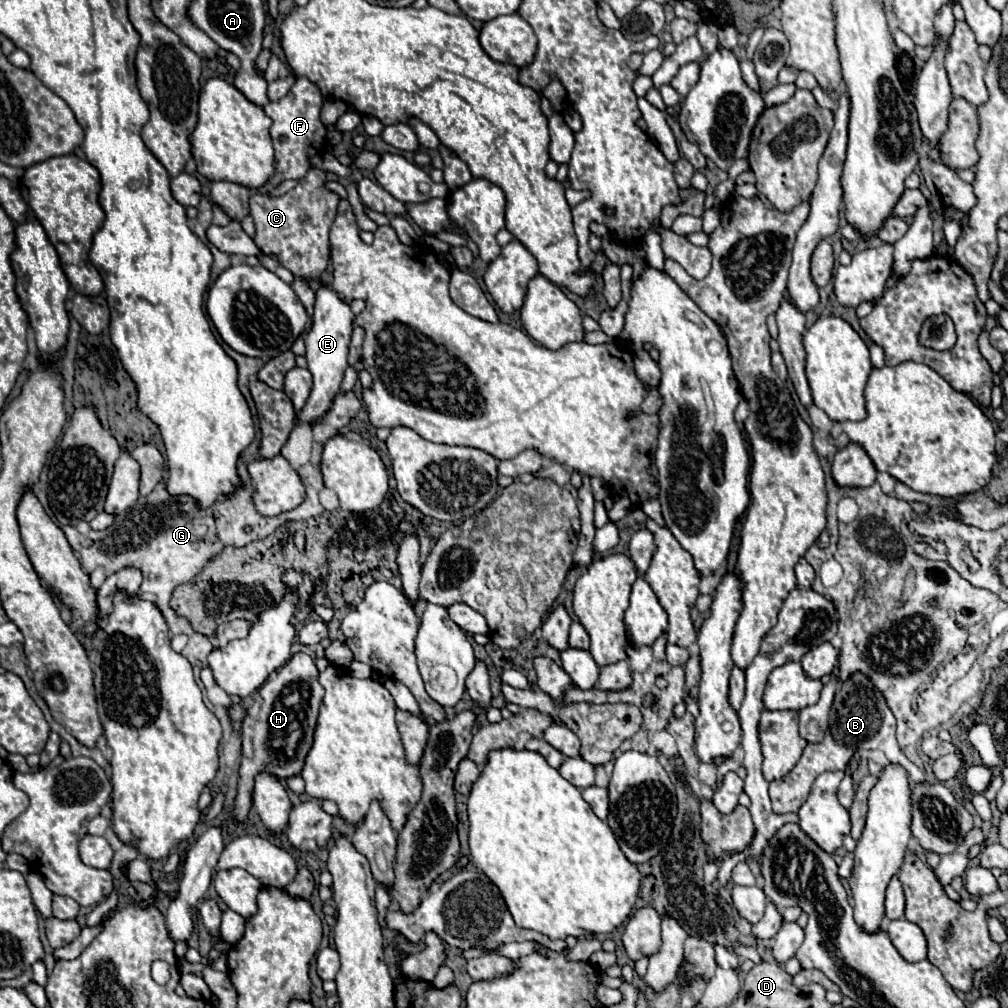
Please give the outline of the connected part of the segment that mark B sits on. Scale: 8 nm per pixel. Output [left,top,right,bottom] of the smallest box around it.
[769,672,926,814]

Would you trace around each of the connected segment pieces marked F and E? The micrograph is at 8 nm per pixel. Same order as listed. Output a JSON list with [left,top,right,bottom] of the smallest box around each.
[[260,78,326,194],[300,284,354,422]]

